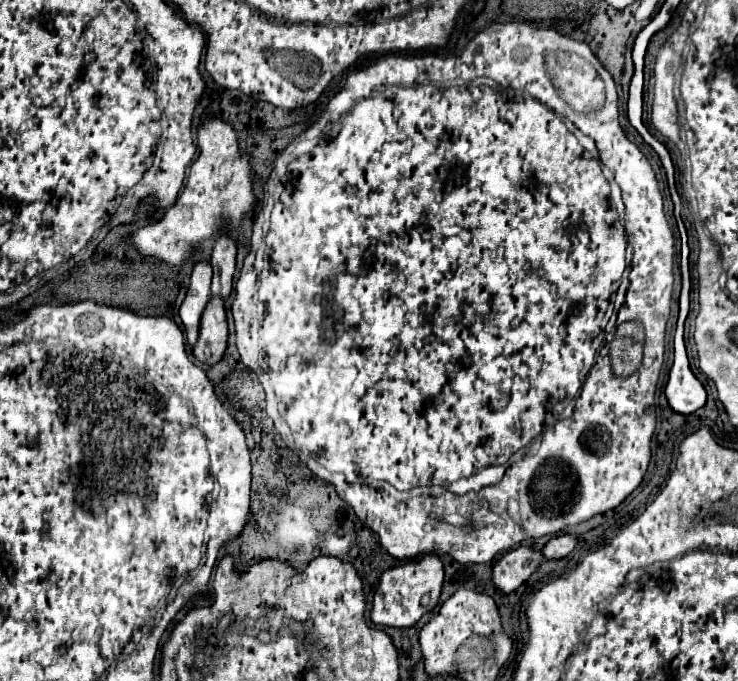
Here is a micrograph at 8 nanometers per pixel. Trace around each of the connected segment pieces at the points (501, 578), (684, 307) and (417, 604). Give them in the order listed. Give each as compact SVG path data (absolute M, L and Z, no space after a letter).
M528 546L510 550L494 564L492 584L496 590L510 594L522 582L526 582L530 578L530 574L534 572L534 568L538 568L542 562L544 562L544 556L540 550L534 550Z
M681 288L679 313L674 335L674 360L666 384L668 406L678 414L692 414L706 404L706 390L692 374L684 342L684 325L690 308L691 288Z
M422 554L418 560L406 562L402 566L396 566L392 570L386 570L380 576L380 584L374 592L374 602L370 610L370 620L376 626L388 626L388 628L410 628L414 626L426 612L430 612L442 590L444 582L444 568L438 556L434 554Z

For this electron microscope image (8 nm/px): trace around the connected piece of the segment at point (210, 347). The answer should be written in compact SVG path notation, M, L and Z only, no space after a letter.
M210 298L206 312L202 312L202 324L198 334L198 344L194 344L196 360L202 360L206 366L216 364L226 350L228 340L228 322L224 302L220 298Z

